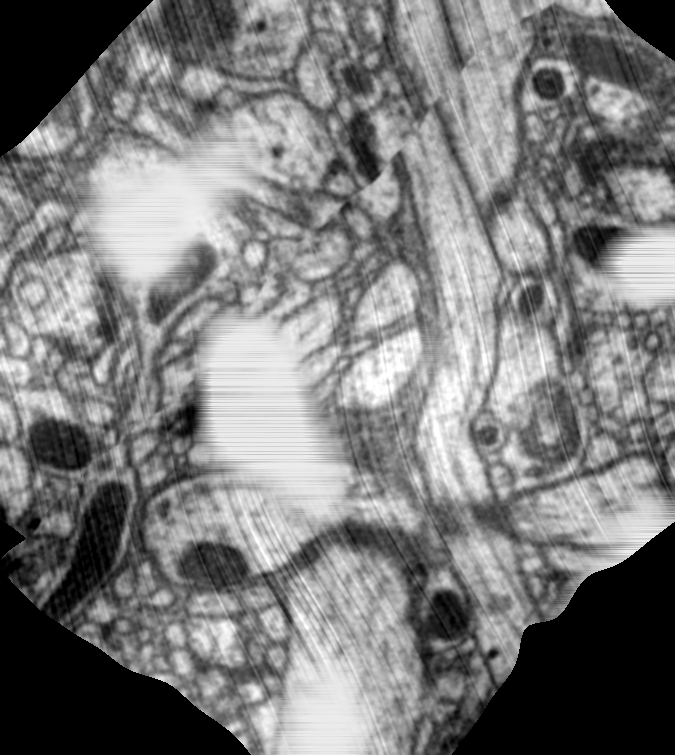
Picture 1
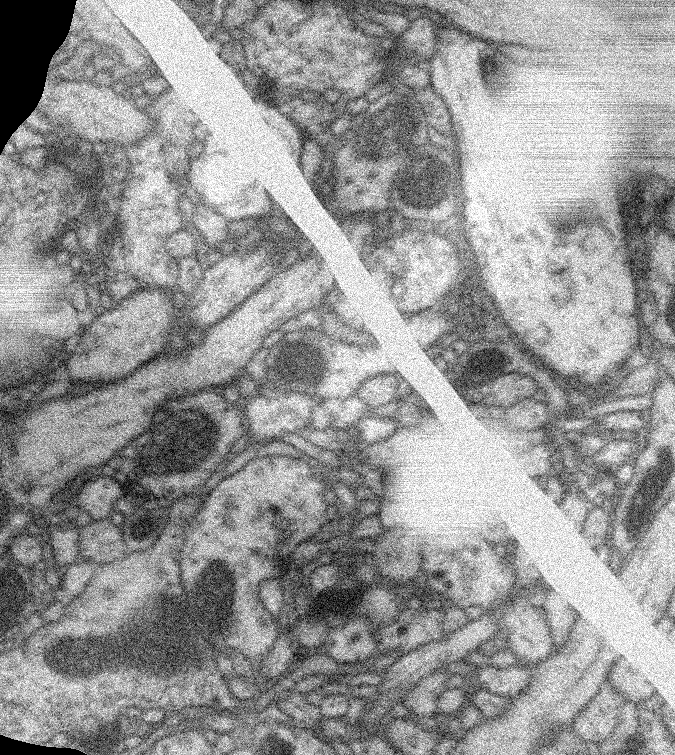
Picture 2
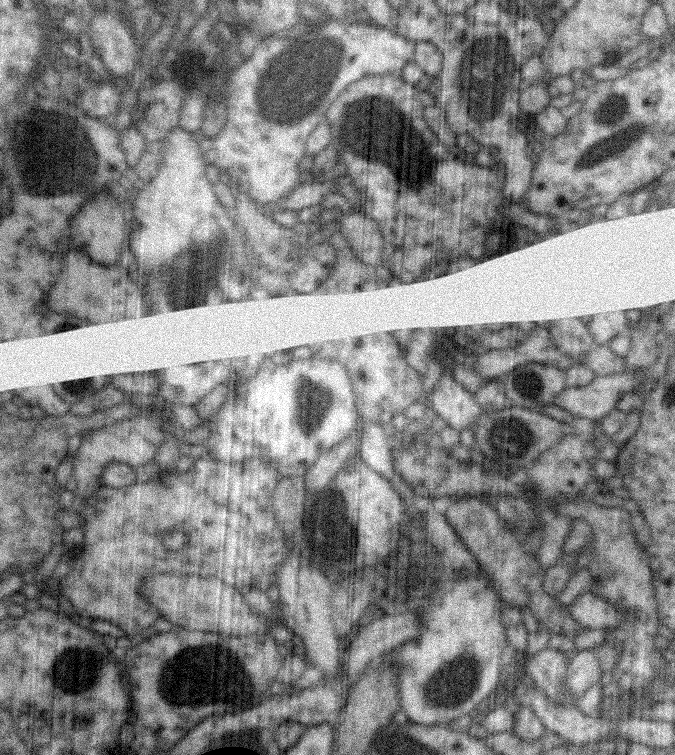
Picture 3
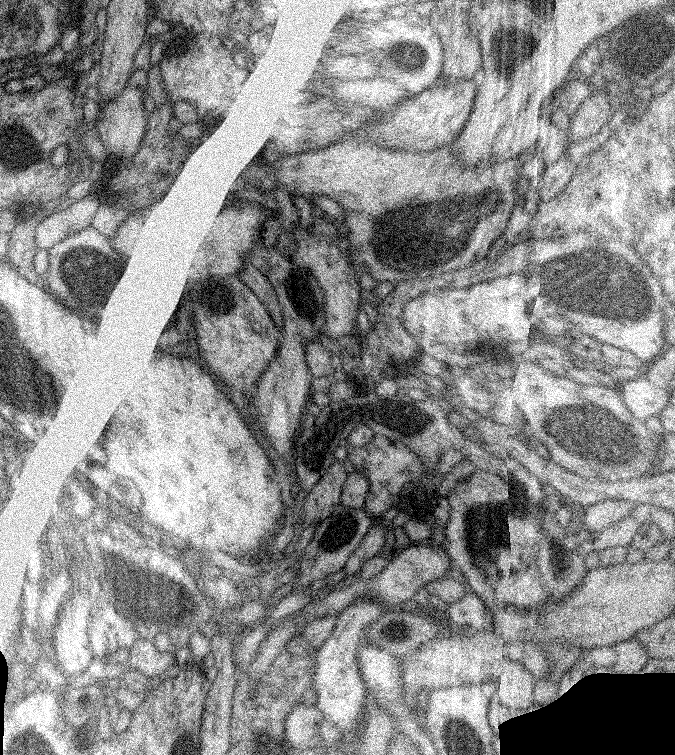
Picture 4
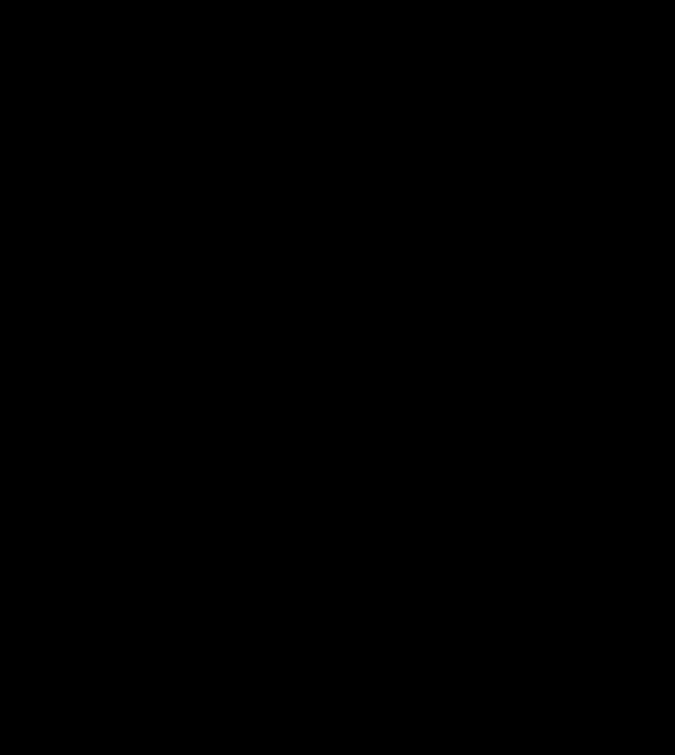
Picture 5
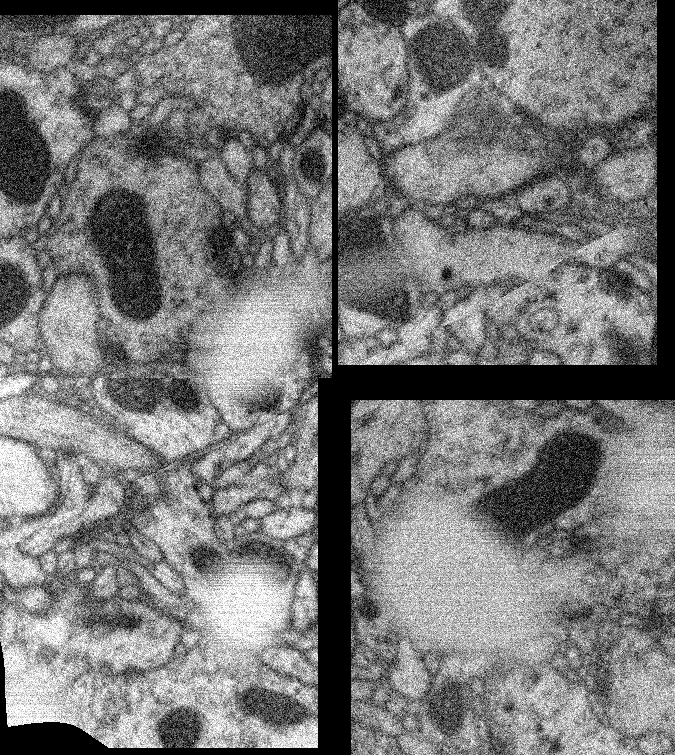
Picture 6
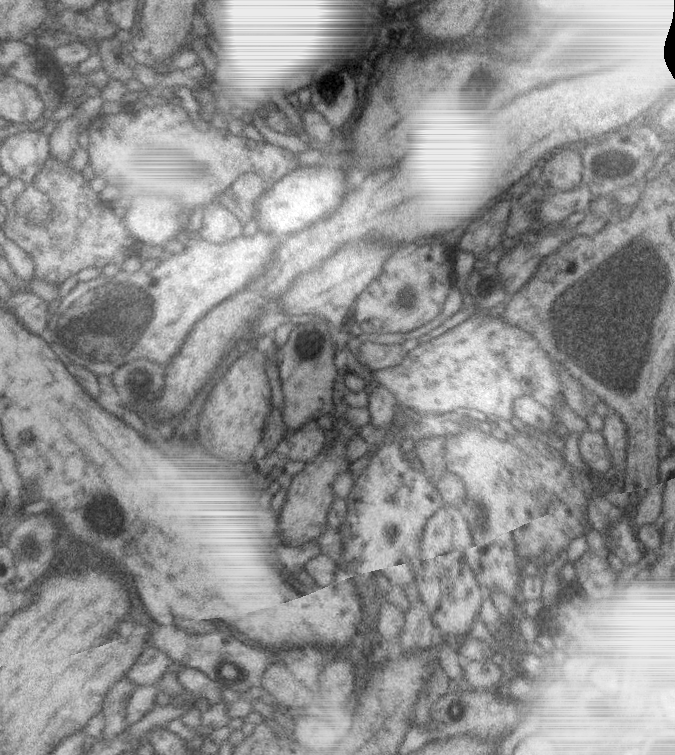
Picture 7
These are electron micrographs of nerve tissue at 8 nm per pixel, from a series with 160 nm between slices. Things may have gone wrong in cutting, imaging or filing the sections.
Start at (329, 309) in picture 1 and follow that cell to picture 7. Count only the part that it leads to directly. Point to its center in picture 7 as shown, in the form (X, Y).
(303, 515)

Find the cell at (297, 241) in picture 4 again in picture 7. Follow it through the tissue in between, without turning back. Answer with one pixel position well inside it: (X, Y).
(377, 357)

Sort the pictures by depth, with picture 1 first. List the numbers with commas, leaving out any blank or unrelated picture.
1, 7, 2, 4, 3, 6

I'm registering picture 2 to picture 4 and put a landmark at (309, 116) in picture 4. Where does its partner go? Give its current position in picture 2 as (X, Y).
(133, 298)

